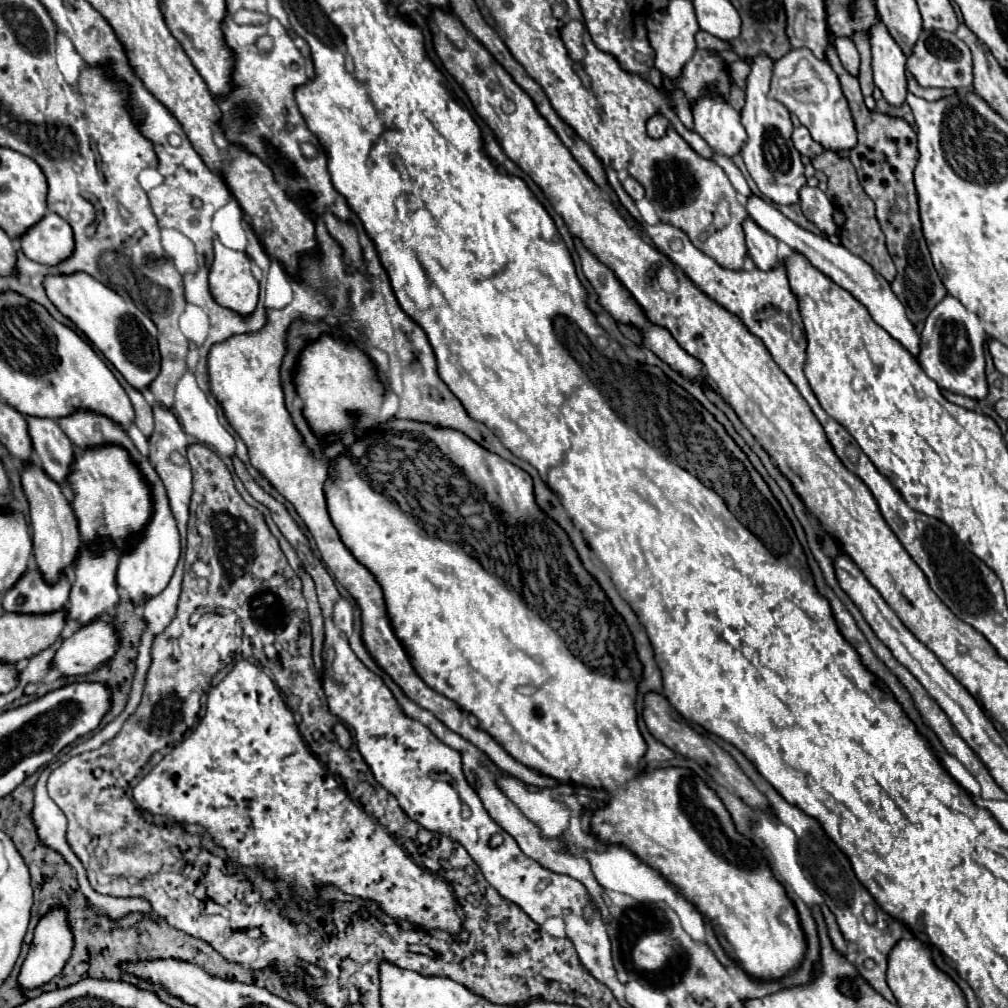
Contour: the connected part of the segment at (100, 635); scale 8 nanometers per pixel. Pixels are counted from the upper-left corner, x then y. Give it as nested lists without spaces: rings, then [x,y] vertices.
[[[99,618],[81,626],[71,638],[63,640],[51,660],[51,666],[65,678],[85,676],[103,666],[115,654],[115,648],[117,636],[113,626]]]

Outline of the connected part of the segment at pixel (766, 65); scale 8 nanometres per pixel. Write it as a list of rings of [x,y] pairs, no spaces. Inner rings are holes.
[[[765,54],[755,56],[751,64],[751,74],[747,78],[747,90],[745,90],[745,106],[741,110],[741,122],[747,130],[747,144],[741,150],[741,156],[745,160],[745,166],[755,180],[759,192],[769,198],[775,204],[799,204],[799,190],[807,184],[807,178],[803,174],[801,154],[797,152],[791,132],[791,114],[789,110],[773,100],[769,96],[769,82],[771,82],[771,68],[773,60],[769,60]]]

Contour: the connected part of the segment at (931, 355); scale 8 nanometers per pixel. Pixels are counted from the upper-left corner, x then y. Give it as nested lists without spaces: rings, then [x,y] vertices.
[[[947,294],[925,320],[925,328],[921,332],[919,364],[925,374],[939,384],[939,388],[981,400],[987,396],[983,354],[985,338],[987,334],[983,332],[979,318],[975,314],[969,316],[969,312],[959,304],[959,300]]]

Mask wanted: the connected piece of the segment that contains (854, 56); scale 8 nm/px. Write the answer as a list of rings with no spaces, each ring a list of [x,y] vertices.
[[[835,38],[833,46],[835,46],[835,50],[837,50],[839,58],[841,58],[843,68],[847,72],[851,72],[853,76],[859,76],[859,64],[861,64],[861,60],[859,60],[859,52],[857,52],[853,40],[851,38]]]

